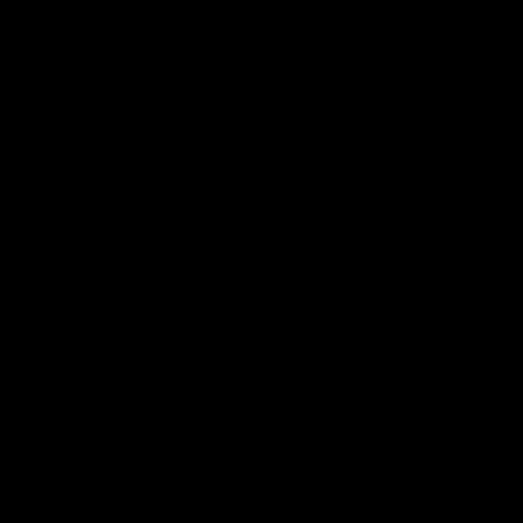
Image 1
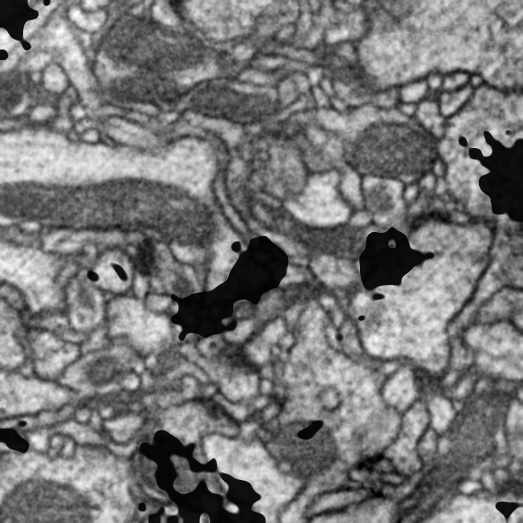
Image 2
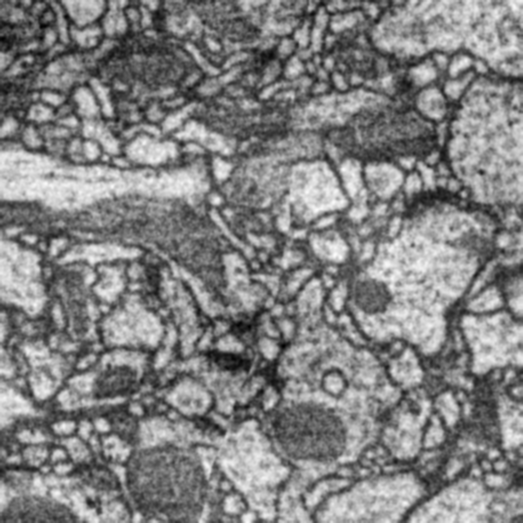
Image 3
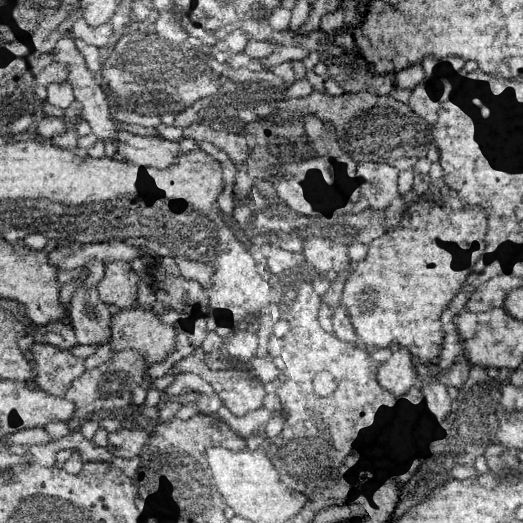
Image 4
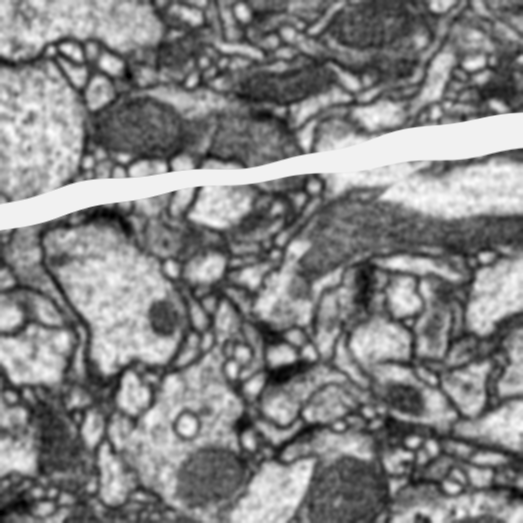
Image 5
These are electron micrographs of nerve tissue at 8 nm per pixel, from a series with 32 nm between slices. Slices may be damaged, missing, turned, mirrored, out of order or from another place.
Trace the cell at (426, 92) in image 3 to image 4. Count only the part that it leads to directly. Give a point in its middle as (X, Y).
(423, 101)

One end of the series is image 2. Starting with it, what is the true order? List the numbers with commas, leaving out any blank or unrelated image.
2, 4, 5, 3

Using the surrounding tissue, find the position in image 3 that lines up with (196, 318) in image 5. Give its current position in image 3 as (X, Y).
(342, 296)

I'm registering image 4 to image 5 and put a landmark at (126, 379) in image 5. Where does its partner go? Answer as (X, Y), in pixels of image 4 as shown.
(404, 358)

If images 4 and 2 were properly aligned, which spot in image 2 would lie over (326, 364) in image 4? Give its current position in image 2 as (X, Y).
(331, 378)

